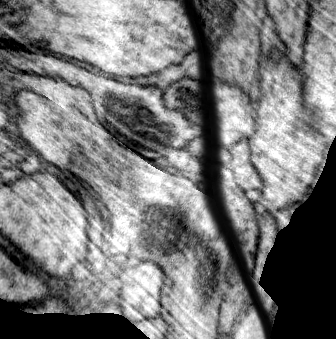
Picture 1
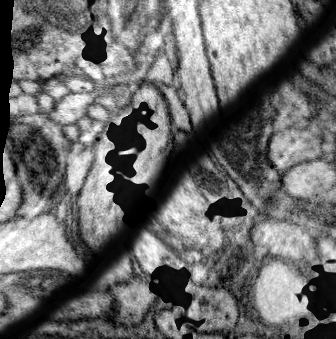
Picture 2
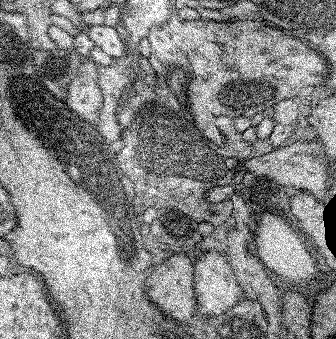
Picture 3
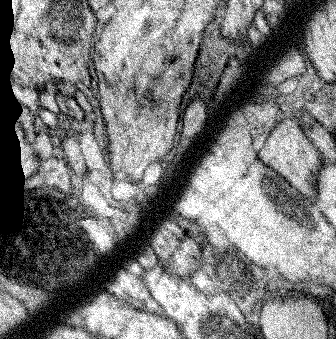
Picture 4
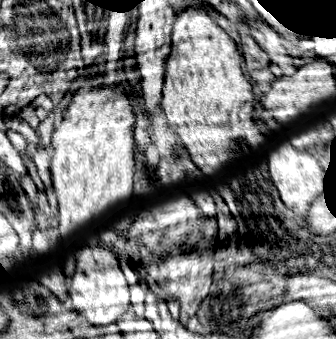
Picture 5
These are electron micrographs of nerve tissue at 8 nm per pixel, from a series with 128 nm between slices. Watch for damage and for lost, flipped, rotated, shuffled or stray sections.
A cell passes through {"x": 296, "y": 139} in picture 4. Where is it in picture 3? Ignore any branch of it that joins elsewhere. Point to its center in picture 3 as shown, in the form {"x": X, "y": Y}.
{"x": 171, "y": 282}

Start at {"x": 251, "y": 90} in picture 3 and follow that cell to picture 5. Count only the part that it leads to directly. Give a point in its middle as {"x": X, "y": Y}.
{"x": 90, "y": 174}

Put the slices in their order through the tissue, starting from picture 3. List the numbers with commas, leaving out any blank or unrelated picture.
3, 2, 5, 1, 4

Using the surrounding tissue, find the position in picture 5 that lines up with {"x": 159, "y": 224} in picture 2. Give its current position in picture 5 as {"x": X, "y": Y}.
{"x": 149, "y": 272}

